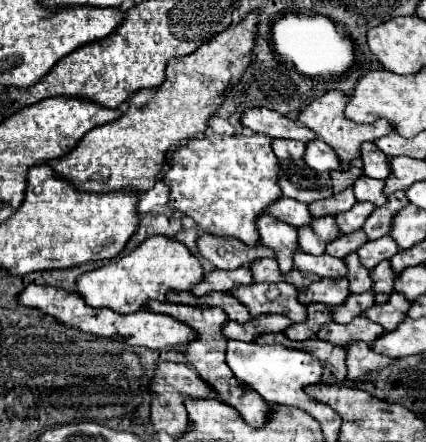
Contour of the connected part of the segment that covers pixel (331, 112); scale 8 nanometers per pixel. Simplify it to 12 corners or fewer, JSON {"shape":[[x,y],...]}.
{"shape":[[327,91],[297,119],[339,157],[341,169],[359,157],[363,141],[393,127],[385,119],[353,123],[343,117],[347,97]]}

